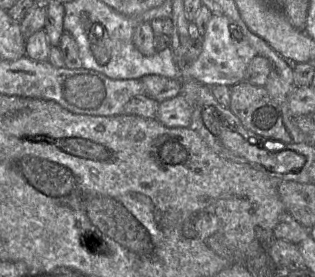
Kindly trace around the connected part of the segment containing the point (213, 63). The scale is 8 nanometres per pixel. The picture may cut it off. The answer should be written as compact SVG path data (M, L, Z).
M211 16L202 40L202 52L195 62L187 65L187 77L208 87L223 85L231 88L244 81L246 69L257 53L247 39L234 38L233 29L237 29L237 26L230 25L226 17Z

